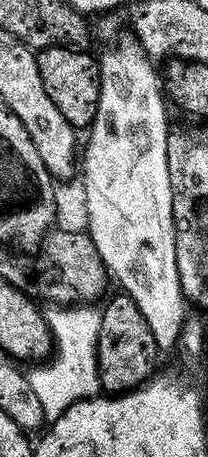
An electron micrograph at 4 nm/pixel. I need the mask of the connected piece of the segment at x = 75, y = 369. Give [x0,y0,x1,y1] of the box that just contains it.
[28,304,102,424]

